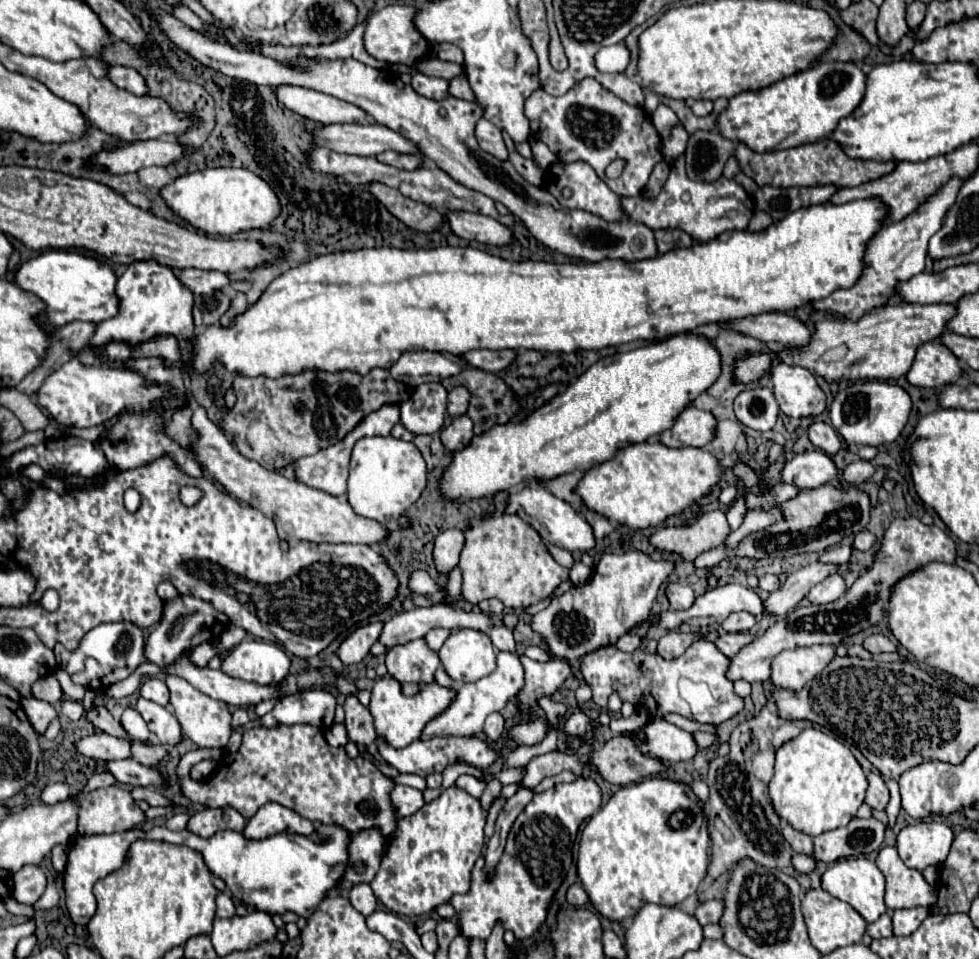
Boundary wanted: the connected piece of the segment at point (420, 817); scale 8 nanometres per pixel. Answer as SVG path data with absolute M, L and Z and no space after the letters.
M457 787L445 789L415 815L401 817L381 861L381 869L371 881L375 897L397 915L421 917L449 903L451 895L465 895L471 889L471 867L483 849L485 819L487 813L479 801Z

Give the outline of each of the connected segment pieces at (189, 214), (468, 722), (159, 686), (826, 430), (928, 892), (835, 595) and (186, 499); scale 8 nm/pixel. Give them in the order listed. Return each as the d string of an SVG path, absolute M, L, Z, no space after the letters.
M217 167L179 177L173 185L161 189L167 205L193 227L209 235L235 235L249 229L265 229L281 213L281 203L265 179L235 167Z
M497 653L497 669L473 683L463 683L457 689L457 697L451 703L451 707L435 717L421 733L423 739L429 739L433 735L481 735L483 723L489 713L501 711L515 695L523 689L525 677L523 677L523 665L517 653Z
M151 677L141 685L141 697L149 699L157 705L163 705L163 707L169 705L169 689L167 689L165 681L159 677Z
M813 423L809 427L809 441L827 455L837 455L837 451L841 449L839 435L827 423Z
M883 847L877 855L877 867L883 871L885 879L887 879L887 887L885 887L885 905L889 911L895 911L895 909L909 909L909 907L933 907L937 903L937 891L925 881L925 877L915 871L915 869L909 869L901 859L899 859L899 853L895 851L895 847Z
M829 575L825 581L817 583L809 593L807 599L813 605L823 605L839 599L845 593L845 581L841 575Z
M187 485L187 487L183 487L183 489L181 489L181 501L183 501L187 507L191 507L191 505L199 503L199 499L201 499L201 497L203 497L203 491L201 491L199 487Z

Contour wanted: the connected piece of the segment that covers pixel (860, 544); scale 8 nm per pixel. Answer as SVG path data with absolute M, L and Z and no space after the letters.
M861 531L861 533L855 537L853 547L859 549L859 551L867 551L867 549L871 549L871 545L873 545L875 541L877 541L875 533L871 533L871 531Z

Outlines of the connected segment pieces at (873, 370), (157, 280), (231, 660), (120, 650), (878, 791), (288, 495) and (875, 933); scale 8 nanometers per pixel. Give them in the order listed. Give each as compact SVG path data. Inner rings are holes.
M901 303L901 305L885 305L877 307L869 313L865 313L859 321L851 319L825 319L815 323L811 339L807 347L799 349L781 349L781 351L767 351L767 353L753 353L745 355L737 361L733 361L733 377L737 383L749 385L759 379L763 379L773 361L783 361L787 365L799 365L805 367L817 375L821 375L829 383L839 383L843 381L855 381L855 379L877 379L877 381L889 381L889 379L899 379L903 377L913 359L915 351L921 343L937 339L945 331L945 323L955 315L955 305L911 305L911 303ZM845 345L845 357L841 361L825 363L821 355L831 349L839 349Z
M139 261L131 263L127 271L117 279L115 295L119 299L119 311L113 319L107 319L97 325L93 337L89 339L89 349L99 353L107 343L145 343L147 339L155 339L155 335L175 335L181 351L181 363L189 365L193 355L193 295L191 291L179 283L173 269L163 267L155 261Z
M255 639L243 641L233 647L221 663L221 671L229 677L259 685L279 683L289 673L289 667L289 657L279 645Z
M105 623L105 625L99 625L83 637L81 645L75 651L67 651L61 643L57 643L53 651L55 651L55 657L57 657L57 665L61 669L65 669L69 675L83 673L85 671L85 661L89 657L99 663L103 675L109 675L117 669L125 669L131 675L135 671L135 667L145 661L145 657L143 657L143 631L141 631L141 627L135 627L133 623Z
M871 773L867 779L869 779L869 787L867 787L865 803L867 803L871 809L883 811L885 805L889 803L889 789L887 789L887 785L885 785L885 781L883 781L881 775Z
M195 407L193 413L193 427L199 433L199 441L193 445L193 453L197 461L207 469L211 477L215 477L225 491L239 499L249 503L251 507L259 509L263 515L271 517L277 525L277 533L281 539L295 537L299 541L311 541L311 543L365 543L375 545L389 537L389 531L385 525L375 523L371 519L359 517L353 507L339 497L327 495L319 489L307 487L295 479L285 479L277 471L269 471L261 467L259 463L245 459L223 435L223 431L209 421L205 407Z
M881 915L875 923L867 925L867 933L873 939L883 939L883 937L893 937L893 925L891 925L891 915Z

